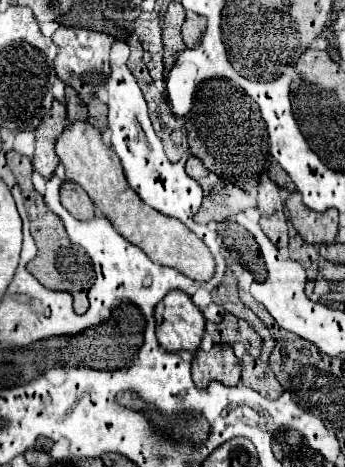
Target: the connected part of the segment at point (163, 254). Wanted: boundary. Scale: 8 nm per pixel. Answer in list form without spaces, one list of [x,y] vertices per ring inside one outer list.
[[[73,121],[55,141],[55,151],[65,167],[67,179],[81,185],[91,201],[101,209],[101,213],[113,223],[117,233],[127,241],[141,247],[153,263],[173,267],[195,281],[207,281],[213,277],[215,261],[207,245],[175,217],[167,217],[153,207],[149,207],[129,185],[123,165],[115,155],[113,147],[107,147],[101,139],[101,131],[89,121]]]

